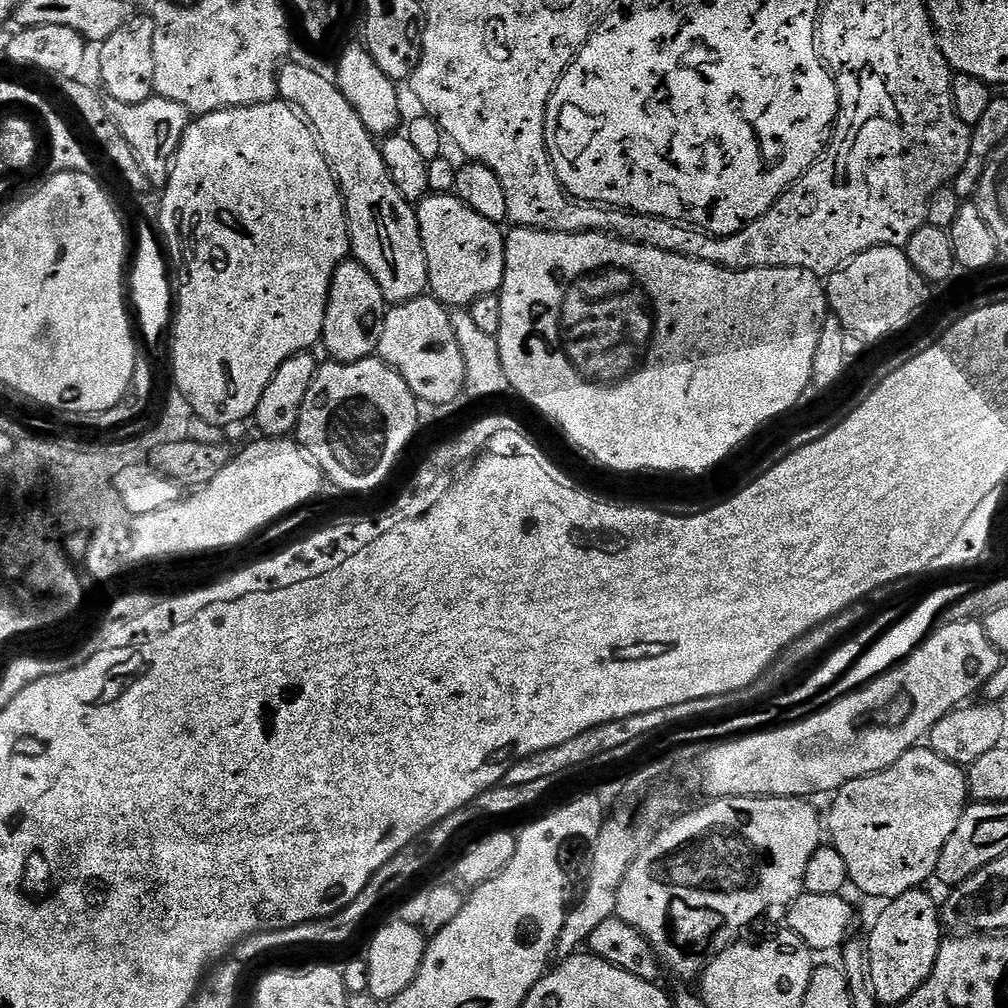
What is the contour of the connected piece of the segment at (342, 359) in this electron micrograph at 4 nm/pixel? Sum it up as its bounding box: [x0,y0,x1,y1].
[322,258,385,364]

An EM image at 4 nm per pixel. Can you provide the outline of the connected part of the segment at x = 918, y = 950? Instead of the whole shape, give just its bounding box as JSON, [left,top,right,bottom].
[866,890,942,1006]

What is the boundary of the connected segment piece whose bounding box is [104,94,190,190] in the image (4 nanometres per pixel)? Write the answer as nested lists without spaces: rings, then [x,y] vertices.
[[[155,94],[141,104],[105,99],[104,105],[110,118],[114,118],[118,130],[122,130],[126,142],[130,142],[130,150],[134,150],[138,162],[142,162],[142,170],[146,170],[149,185],[153,189],[163,190],[168,185],[172,159],[182,142],[182,134],[190,123],[190,113],[186,106],[178,106],[178,102],[170,102]]]

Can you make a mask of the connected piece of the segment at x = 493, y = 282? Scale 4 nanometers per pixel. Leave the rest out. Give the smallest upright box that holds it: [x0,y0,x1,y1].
[415,194,505,310]

